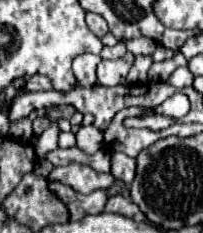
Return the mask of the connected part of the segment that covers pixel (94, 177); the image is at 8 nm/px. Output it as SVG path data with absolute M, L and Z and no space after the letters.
M71 163L71 165L65 165L65 167L55 167L51 171L49 179L55 179L63 185L69 185L79 193L109 189L115 181L115 177L111 173L99 173L99 171L91 169L89 165L79 165L79 163Z

